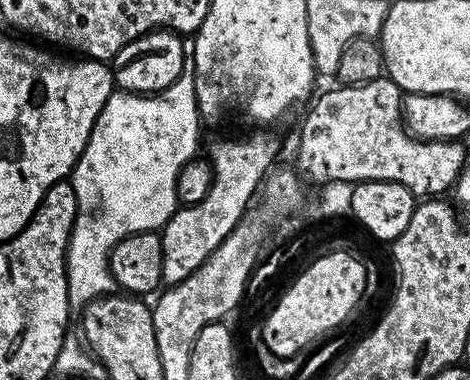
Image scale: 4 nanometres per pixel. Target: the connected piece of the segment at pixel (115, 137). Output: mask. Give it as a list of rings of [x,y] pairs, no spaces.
[[[186,64],[182,69],[180,79],[176,79],[176,83],[172,83],[172,87],[168,87],[159,93],[143,95],[141,93],[123,93],[115,91],[104,103],[104,107],[100,111],[100,115],[96,119],[96,123],[90,132],[88,143],[84,147],[84,151],[78,157],[78,161],[72,170],[72,184],[76,191],[76,212],[72,217],[72,243],[66,247],[66,282],[70,288],[70,303],[74,307],[85,307],[89,301],[94,301],[98,297],[105,297],[115,288],[114,277],[110,273],[110,253],[116,247],[116,243],[122,241],[123,235],[131,233],[148,233],[151,232],[152,225],[146,220],[154,217],[159,213],[162,219],[170,216],[171,206],[166,206],[162,201],[150,202],[150,192],[155,189],[158,193],[167,193],[173,195],[176,191],[176,179],[180,175],[180,171],[184,167],[184,163],[188,163],[199,152],[198,149],[198,125],[200,126],[200,118],[198,115],[198,104],[196,103],[196,95],[194,94],[194,66]]]

